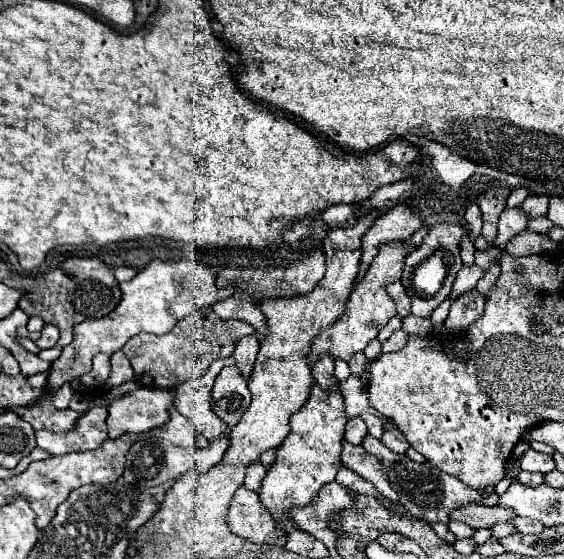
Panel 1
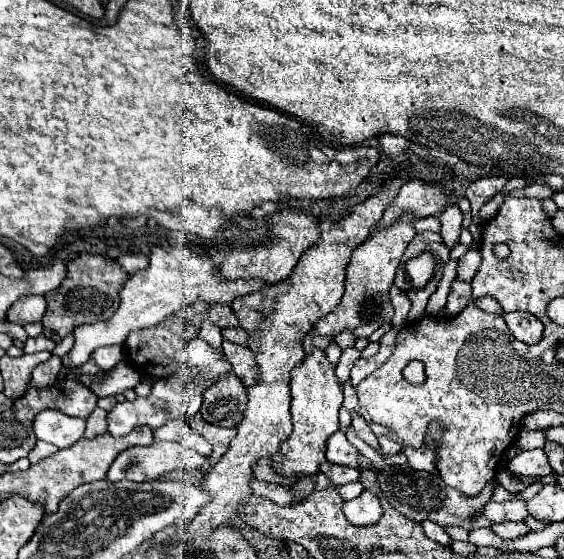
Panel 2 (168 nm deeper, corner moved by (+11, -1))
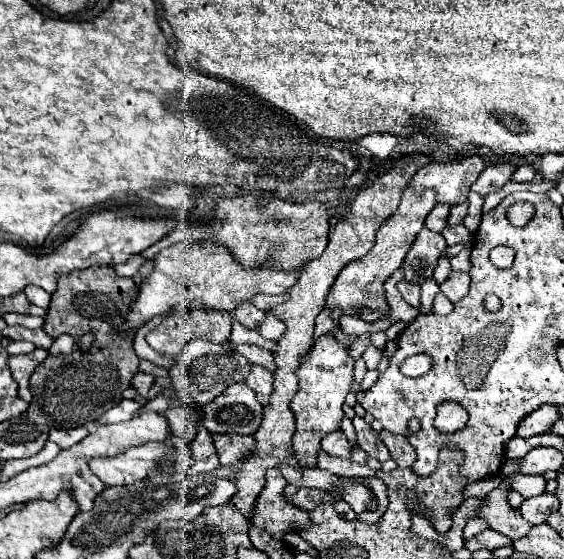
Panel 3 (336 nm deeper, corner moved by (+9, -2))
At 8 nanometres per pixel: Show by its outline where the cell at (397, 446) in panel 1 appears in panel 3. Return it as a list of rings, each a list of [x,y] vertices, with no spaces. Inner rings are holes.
[[[382,430],[380,432],[380,438],[386,444],[386,448],[390,450],[392,460],[396,460],[400,468],[412,468],[412,464],[416,462],[416,450],[408,442],[406,436],[394,436],[394,434]]]

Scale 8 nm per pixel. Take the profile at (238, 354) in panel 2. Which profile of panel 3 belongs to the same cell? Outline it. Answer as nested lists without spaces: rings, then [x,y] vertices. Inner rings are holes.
[[[252,364],[250,366],[250,372],[244,380],[254,392],[256,392],[256,398],[262,406],[266,406],[268,398],[270,398],[270,392],[272,392],[272,372],[268,372],[266,368],[262,366],[256,366]]]

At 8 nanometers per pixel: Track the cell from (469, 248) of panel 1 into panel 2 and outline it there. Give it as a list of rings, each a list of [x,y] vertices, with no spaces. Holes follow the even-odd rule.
[[[448,205],[442,215],[440,215],[440,223],[442,223],[442,239],[448,245],[448,249],[452,249],[458,243],[460,237],[460,229],[462,229],[462,213],[458,205]]]

